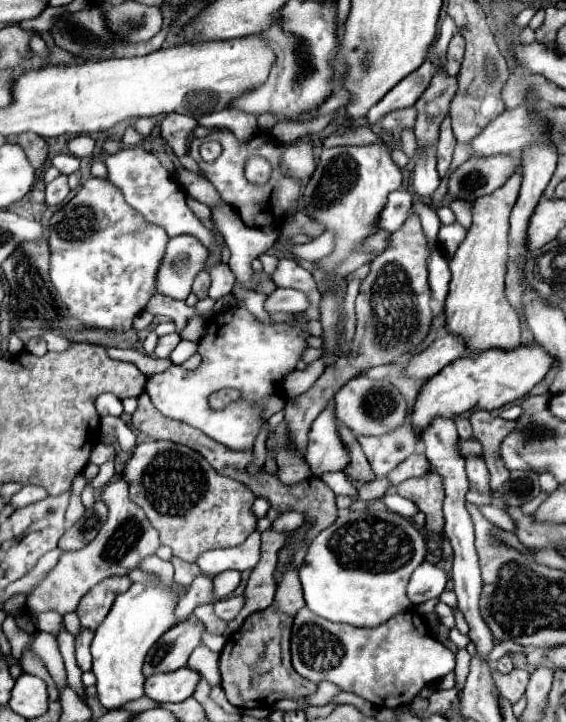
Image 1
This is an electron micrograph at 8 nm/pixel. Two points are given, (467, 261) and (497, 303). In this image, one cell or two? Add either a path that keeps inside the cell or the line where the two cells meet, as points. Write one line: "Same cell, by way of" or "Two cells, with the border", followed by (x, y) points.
Same cell, by way of (475, 288)

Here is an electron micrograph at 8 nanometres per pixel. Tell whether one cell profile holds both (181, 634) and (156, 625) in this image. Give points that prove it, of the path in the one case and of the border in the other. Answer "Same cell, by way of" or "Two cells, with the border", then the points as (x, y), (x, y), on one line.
Two cells, with the border (145, 678), (143, 664), (152, 645), (172, 627), (187, 621), (187, 618)

